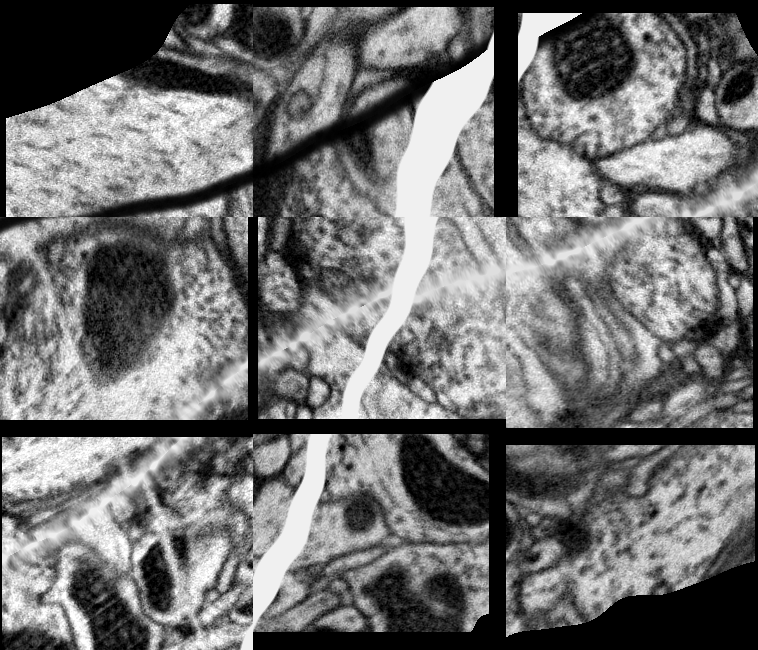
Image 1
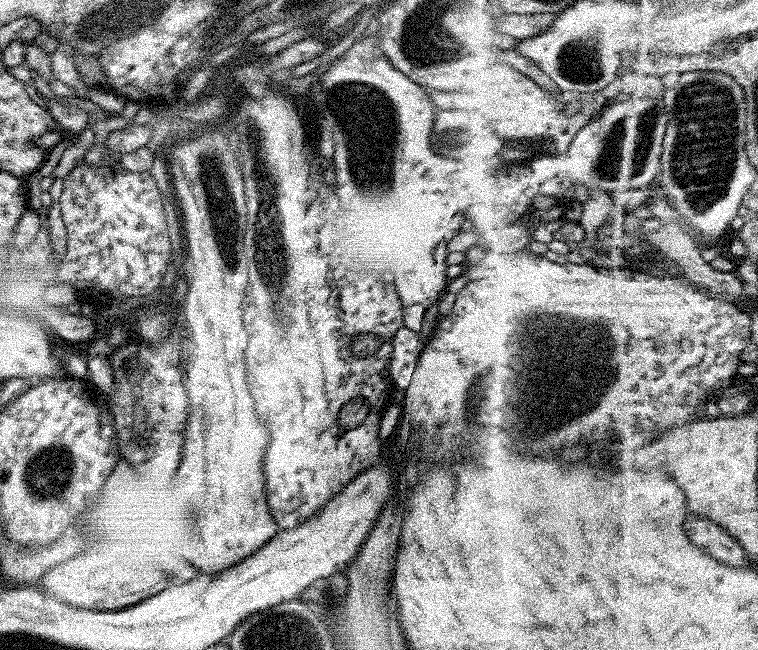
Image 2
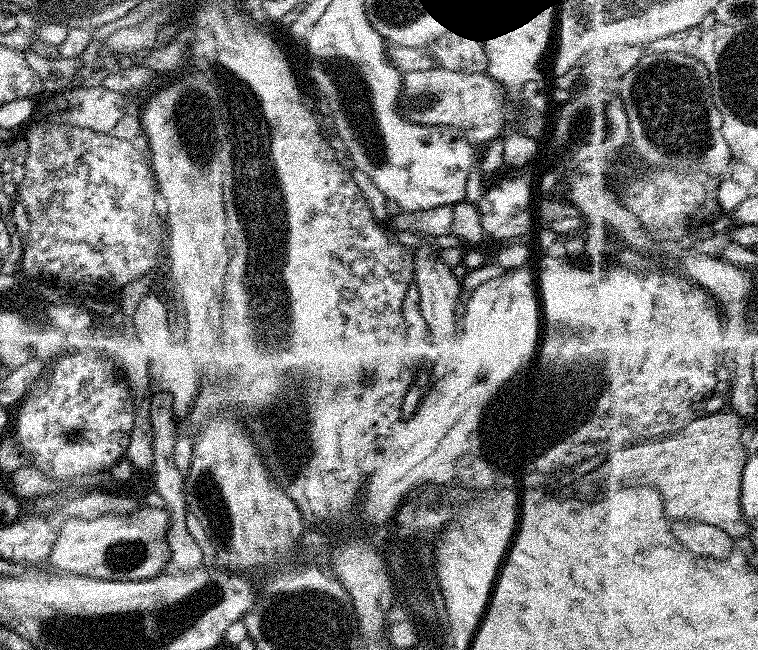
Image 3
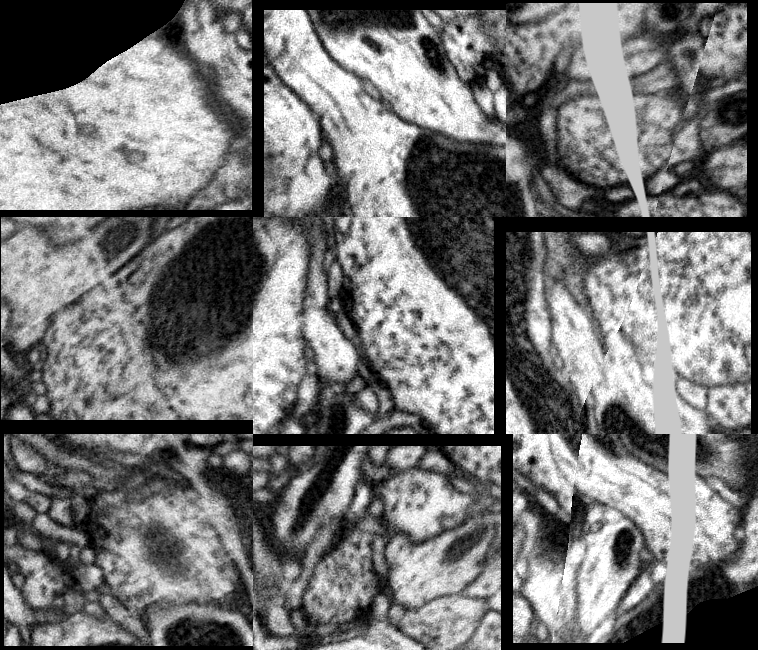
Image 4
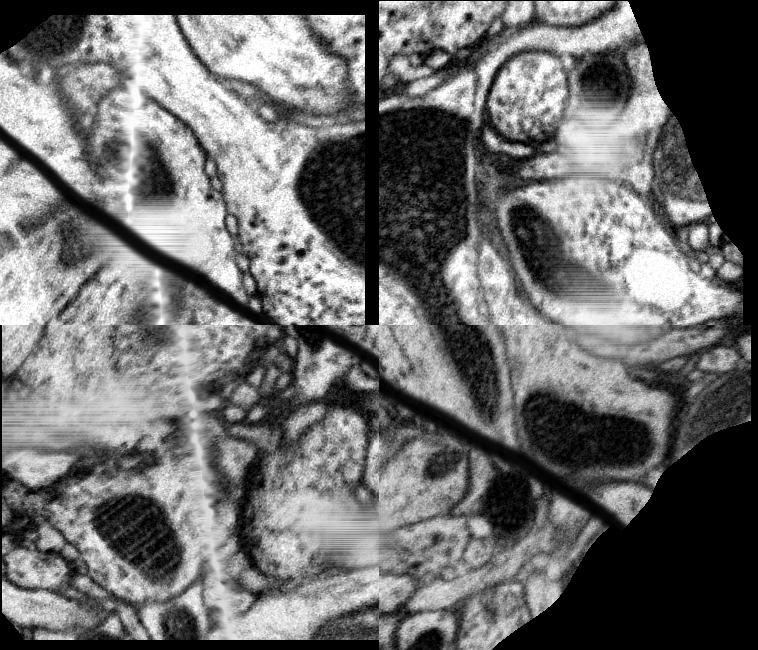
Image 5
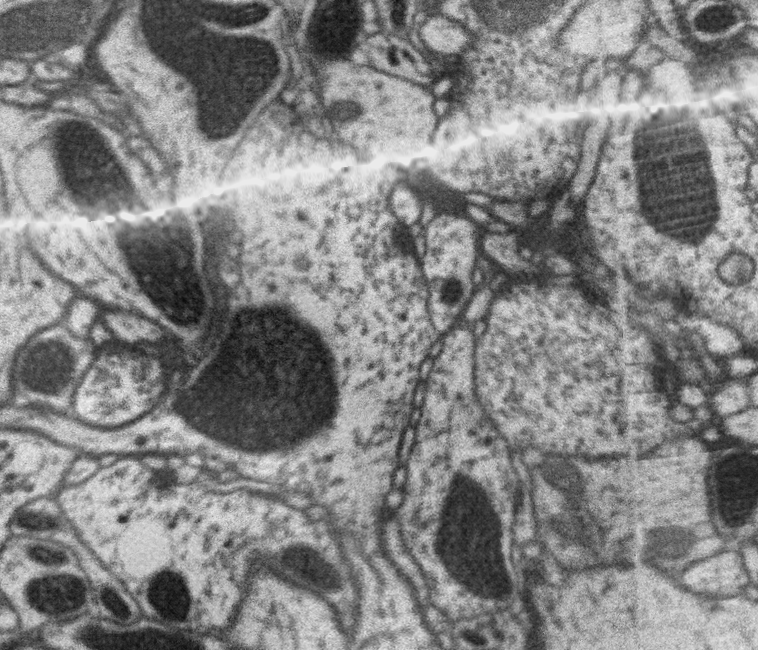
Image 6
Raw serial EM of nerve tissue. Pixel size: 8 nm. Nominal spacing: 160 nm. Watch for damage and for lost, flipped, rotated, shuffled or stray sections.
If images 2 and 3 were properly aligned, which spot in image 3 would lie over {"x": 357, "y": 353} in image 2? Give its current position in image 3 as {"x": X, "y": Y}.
{"x": 354, "y": 316}

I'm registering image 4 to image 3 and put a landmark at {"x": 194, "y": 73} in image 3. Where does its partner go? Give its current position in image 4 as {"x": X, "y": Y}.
{"x": 658, "y": 448}

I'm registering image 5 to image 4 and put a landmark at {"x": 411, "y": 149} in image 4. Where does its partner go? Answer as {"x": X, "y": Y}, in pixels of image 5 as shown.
{"x": 307, "y": 149}

